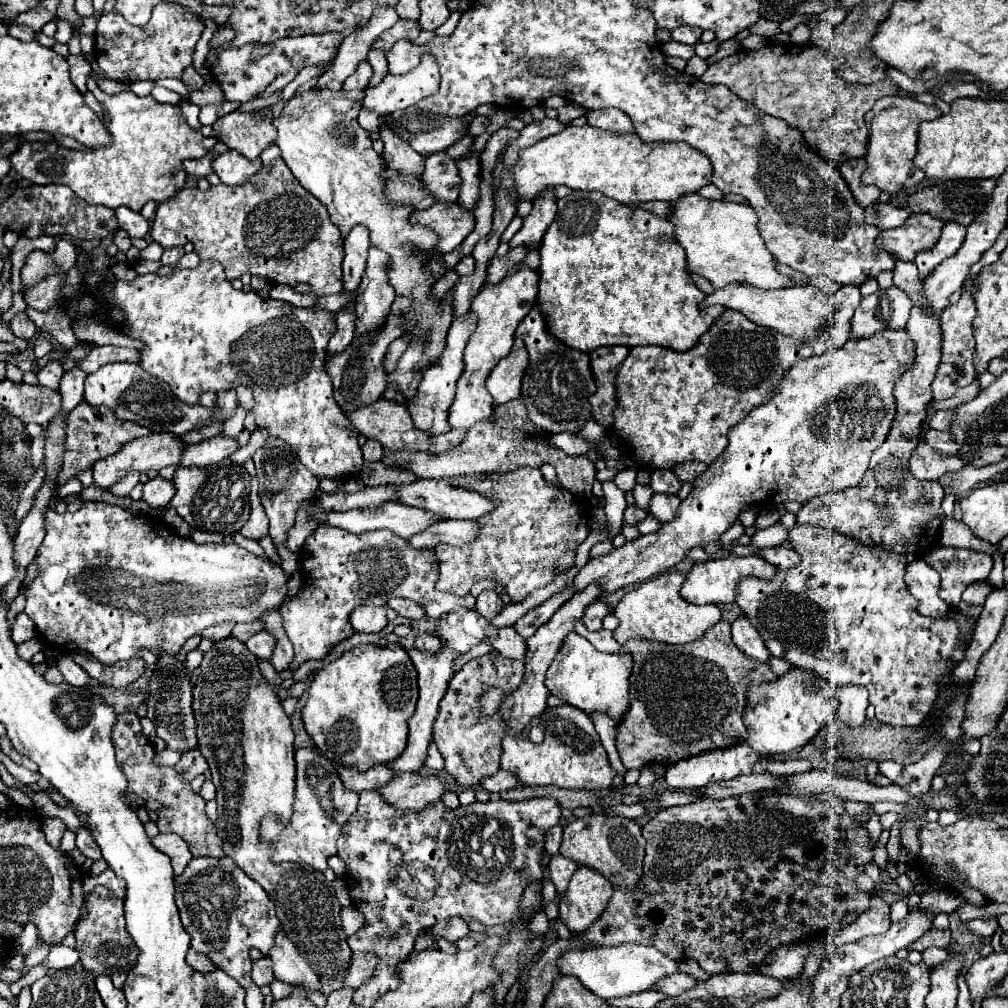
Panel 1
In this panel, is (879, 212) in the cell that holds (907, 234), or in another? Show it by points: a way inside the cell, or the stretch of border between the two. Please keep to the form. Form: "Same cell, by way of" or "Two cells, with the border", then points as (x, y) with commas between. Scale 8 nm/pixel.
Two cells, with the border (881, 230), (895, 229), (896, 227), (901, 227), (902, 225), (905, 225), (905, 222), (908, 220), (908, 217), (910, 217), (911, 214)

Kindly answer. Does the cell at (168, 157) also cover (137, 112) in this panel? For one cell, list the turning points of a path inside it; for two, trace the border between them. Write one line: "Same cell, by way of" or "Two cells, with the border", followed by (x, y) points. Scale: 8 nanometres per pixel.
Same cell, by way of (160, 155)

